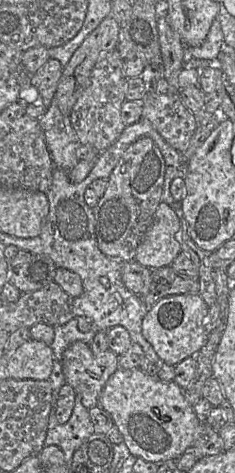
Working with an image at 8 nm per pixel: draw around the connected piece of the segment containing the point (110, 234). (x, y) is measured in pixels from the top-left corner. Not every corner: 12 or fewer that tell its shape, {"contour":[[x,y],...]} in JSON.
{"contour":[[149,137],[124,152],[93,208],[108,257],[135,260],[162,202]]}

